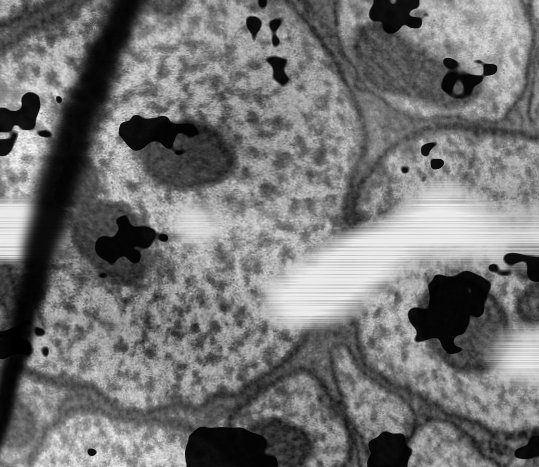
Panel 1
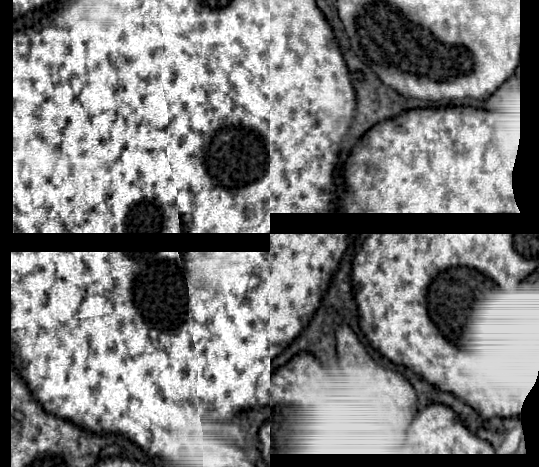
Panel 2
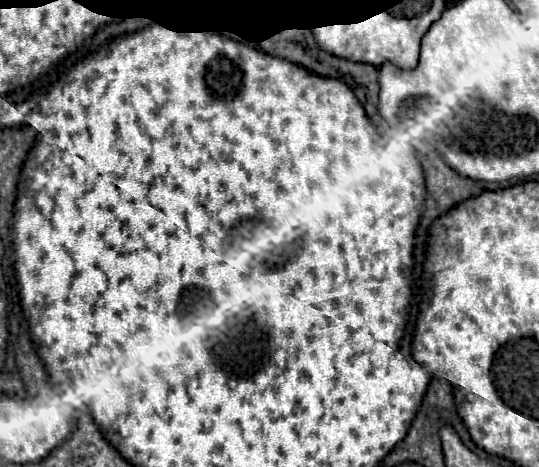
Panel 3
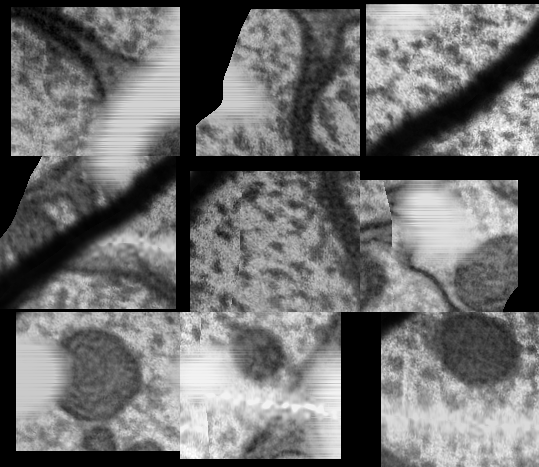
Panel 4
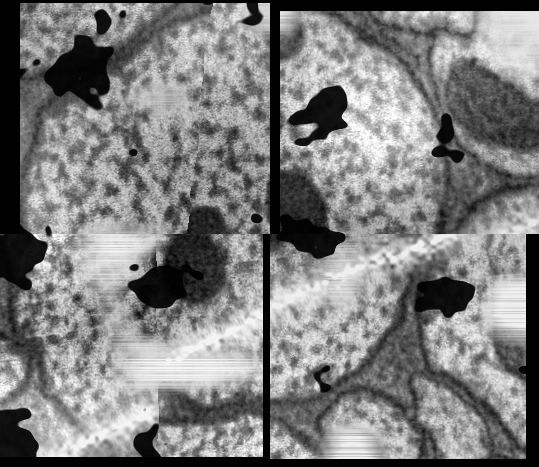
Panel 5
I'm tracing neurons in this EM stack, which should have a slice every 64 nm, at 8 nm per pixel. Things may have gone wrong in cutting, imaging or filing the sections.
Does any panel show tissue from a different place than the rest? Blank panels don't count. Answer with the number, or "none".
none

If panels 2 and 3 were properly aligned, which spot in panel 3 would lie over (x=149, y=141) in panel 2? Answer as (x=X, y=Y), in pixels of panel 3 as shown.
(x=156, y=199)

